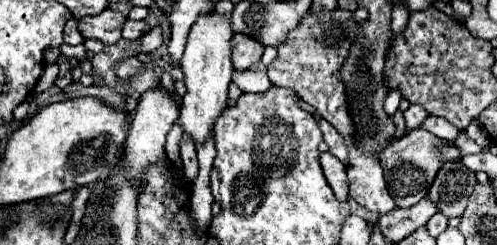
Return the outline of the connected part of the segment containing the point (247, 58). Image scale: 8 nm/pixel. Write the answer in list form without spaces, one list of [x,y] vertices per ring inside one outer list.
[[[234,34],[232,38],[232,62],[236,70],[248,70],[262,58],[264,46],[254,40],[246,38],[246,34]]]

